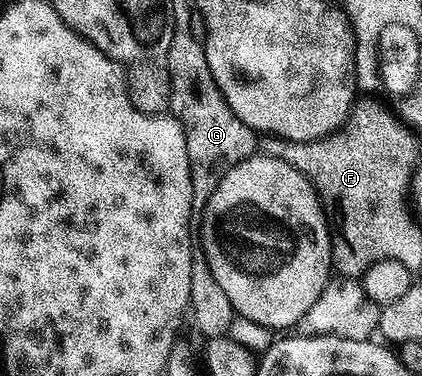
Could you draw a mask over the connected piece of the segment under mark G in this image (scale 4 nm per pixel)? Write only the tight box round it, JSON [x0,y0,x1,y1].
[166,17,258,209]

